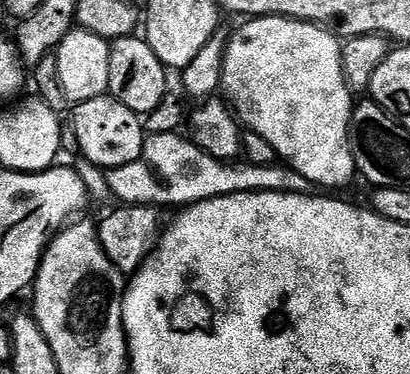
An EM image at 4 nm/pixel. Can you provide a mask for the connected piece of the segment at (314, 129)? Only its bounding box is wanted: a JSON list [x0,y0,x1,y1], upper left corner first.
[221,17,357,191]

